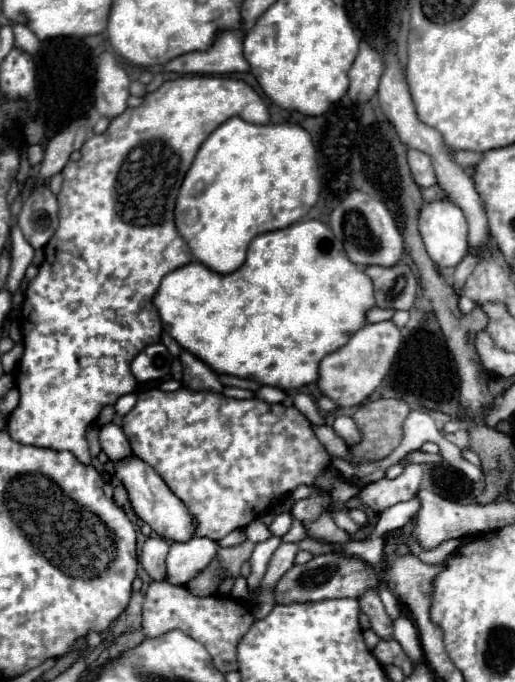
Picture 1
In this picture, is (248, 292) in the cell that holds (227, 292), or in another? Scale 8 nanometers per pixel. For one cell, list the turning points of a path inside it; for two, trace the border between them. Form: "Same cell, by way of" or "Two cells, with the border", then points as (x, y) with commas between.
Same cell, by way of (235, 282)

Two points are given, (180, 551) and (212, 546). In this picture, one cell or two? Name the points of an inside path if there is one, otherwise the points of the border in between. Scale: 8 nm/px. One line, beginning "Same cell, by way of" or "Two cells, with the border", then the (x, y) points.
Same cell, by way of (196, 552)

